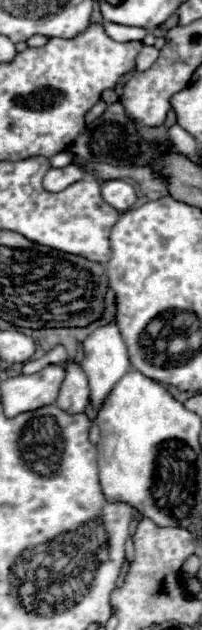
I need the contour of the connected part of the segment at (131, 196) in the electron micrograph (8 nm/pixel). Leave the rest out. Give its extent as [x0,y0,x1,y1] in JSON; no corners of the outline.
[102,180,136,212]

